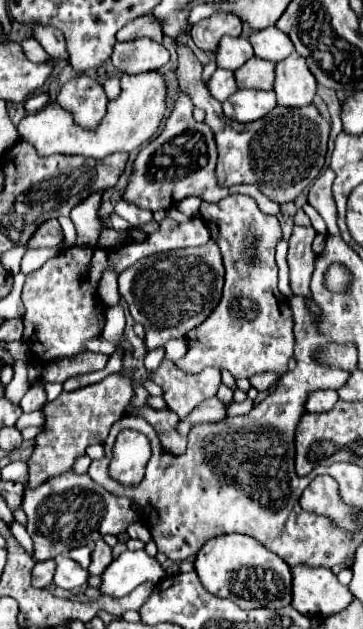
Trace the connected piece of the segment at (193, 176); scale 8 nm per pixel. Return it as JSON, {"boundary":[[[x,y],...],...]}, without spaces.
{"boundary":[[[180,94],[170,118],[166,120],[164,130],[158,134],[156,140],[148,142],[146,146],[142,146],[136,162],[134,162],[134,172],[130,176],[130,184],[124,192],[124,200],[134,202],[140,208],[148,208],[148,210],[158,210],[158,208],[172,208],[176,206],[182,198],[188,196],[202,196],[206,202],[218,202],[228,194],[248,194],[252,196],[260,210],[266,214],[278,214],[280,206],[274,204],[270,198],[266,198],[258,186],[246,186],[246,184],[238,184],[229,188],[218,186],[216,182],[216,140],[214,134],[210,130],[208,124],[200,124],[192,118],[192,102],[188,98],[188,94]]]}

